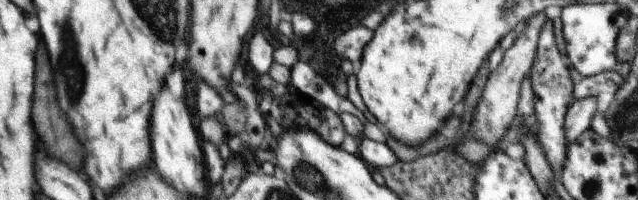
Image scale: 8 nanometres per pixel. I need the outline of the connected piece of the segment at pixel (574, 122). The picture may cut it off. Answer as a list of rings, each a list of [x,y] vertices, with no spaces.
[[[593,96],[577,99],[571,103],[565,115],[565,123],[563,125],[567,145],[573,143],[581,133],[590,128],[591,119],[593,119],[596,111],[597,98]]]

